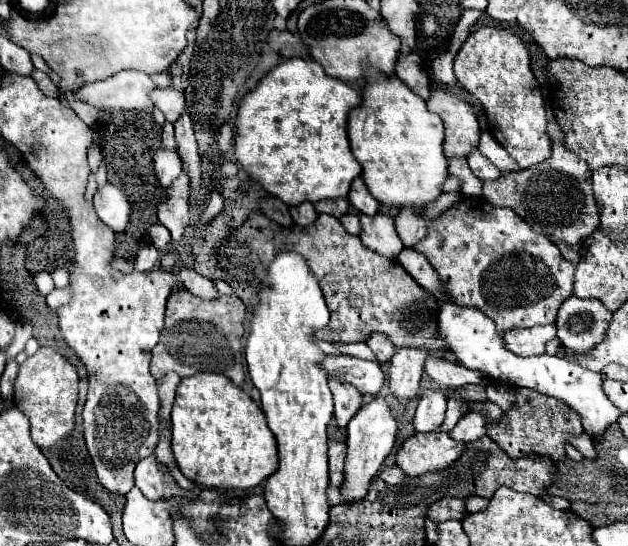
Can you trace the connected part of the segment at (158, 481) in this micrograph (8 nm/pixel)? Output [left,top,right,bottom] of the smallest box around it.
[134,455,198,500]

